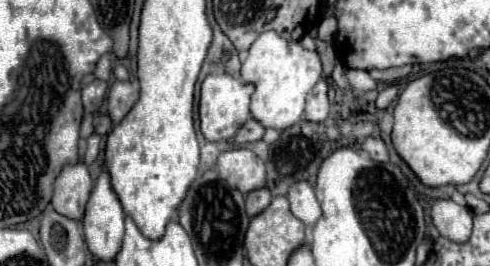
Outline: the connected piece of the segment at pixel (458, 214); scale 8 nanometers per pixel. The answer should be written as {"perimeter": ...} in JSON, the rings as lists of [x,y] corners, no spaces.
{"perimeter":[[[438,199],[432,207],[432,223],[438,233],[454,243],[466,243],[472,233],[472,211],[452,199]]]}

